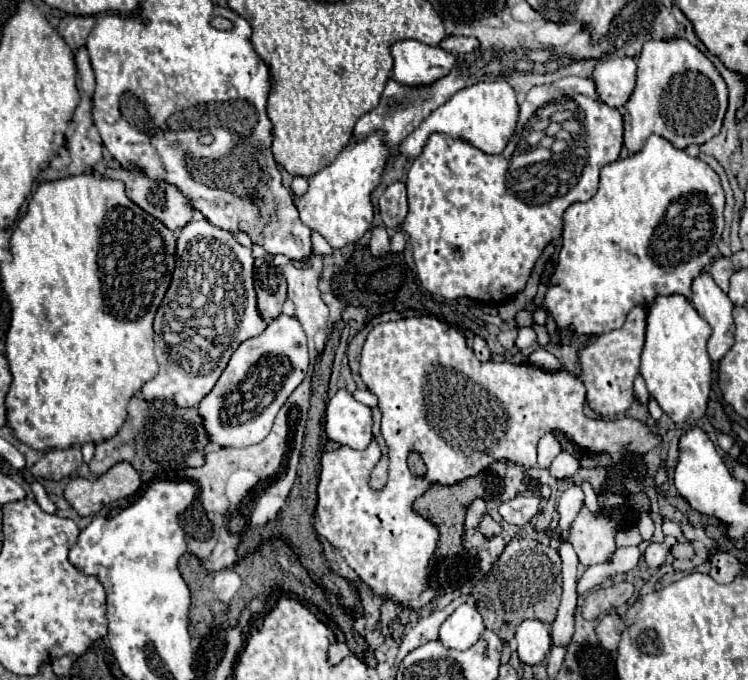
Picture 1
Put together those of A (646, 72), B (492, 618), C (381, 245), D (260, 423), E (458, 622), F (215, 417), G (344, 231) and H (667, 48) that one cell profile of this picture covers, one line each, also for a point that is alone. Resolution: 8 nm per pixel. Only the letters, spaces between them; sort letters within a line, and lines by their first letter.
A H
B
C
D F
E
G

